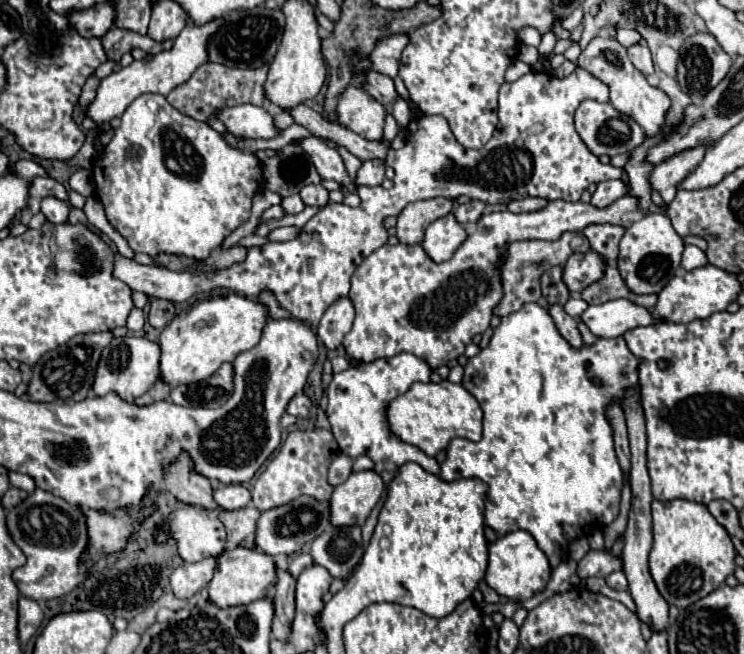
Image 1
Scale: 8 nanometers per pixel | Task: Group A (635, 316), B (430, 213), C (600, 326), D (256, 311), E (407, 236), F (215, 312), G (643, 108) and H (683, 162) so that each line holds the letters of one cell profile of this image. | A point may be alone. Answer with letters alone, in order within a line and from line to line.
A C
B E
D F
G
H

